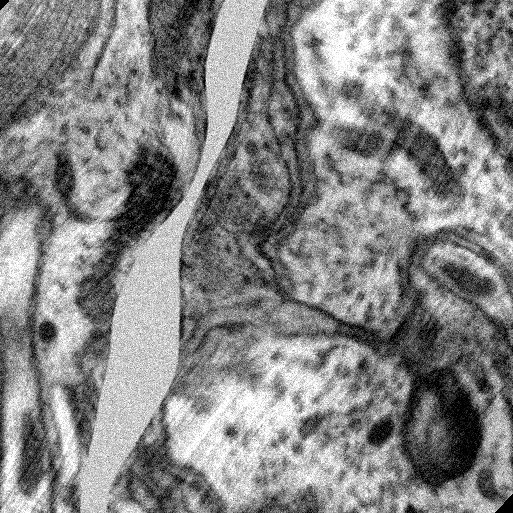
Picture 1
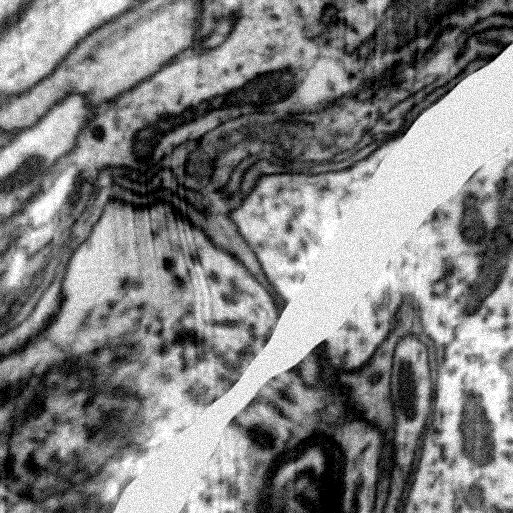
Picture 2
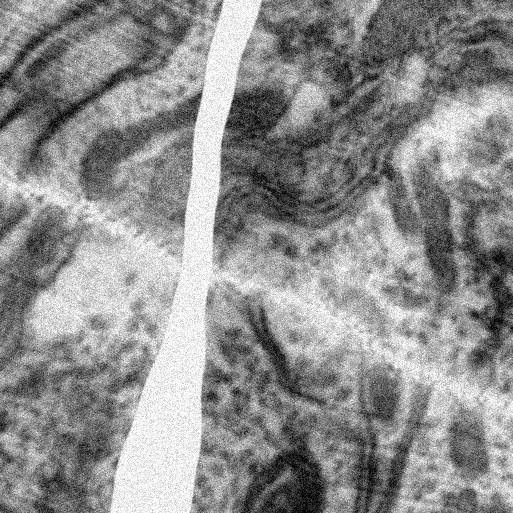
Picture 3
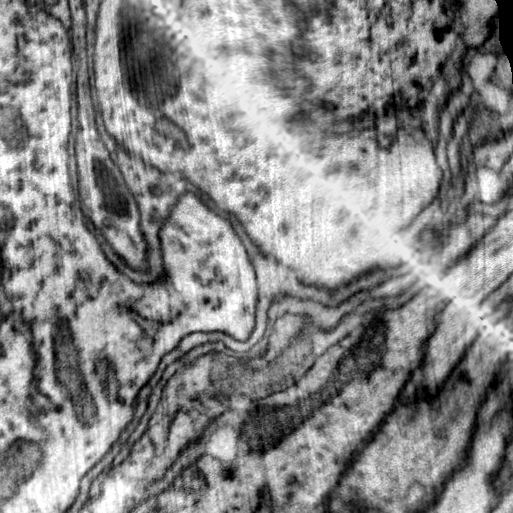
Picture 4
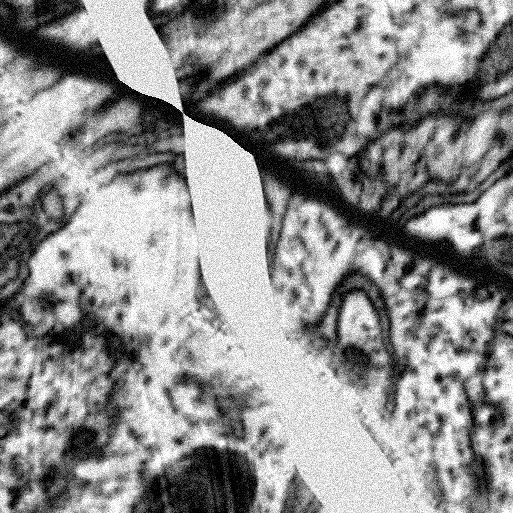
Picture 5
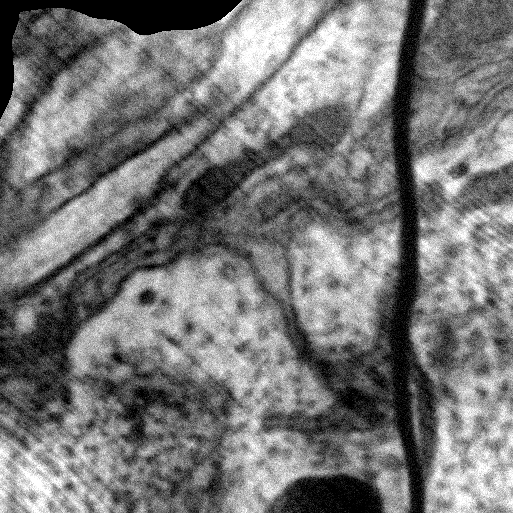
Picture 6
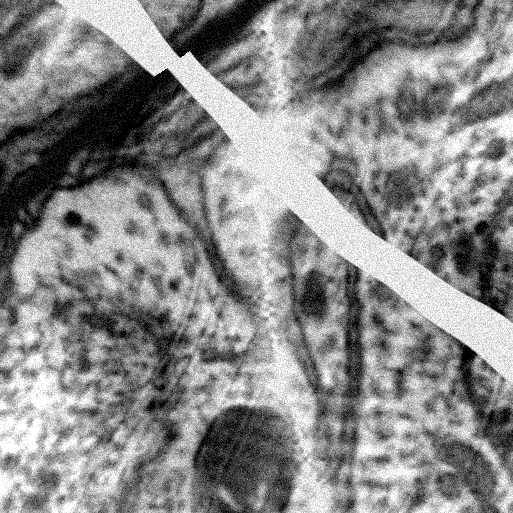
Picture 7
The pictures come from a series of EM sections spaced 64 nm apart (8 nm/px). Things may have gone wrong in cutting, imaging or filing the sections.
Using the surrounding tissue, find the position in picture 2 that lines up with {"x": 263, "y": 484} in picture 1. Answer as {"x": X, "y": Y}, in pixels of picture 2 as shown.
{"x": 101, "y": 355}

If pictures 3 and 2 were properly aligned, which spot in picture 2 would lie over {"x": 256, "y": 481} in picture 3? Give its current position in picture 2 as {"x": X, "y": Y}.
{"x": 275, "y": 456}

